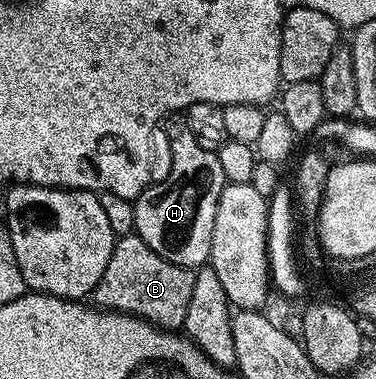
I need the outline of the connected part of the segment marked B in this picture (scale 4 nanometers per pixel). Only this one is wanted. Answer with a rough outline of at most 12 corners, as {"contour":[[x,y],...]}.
{"contour":[[136,232],[113,243],[91,302],[176,331],[190,267]]}

